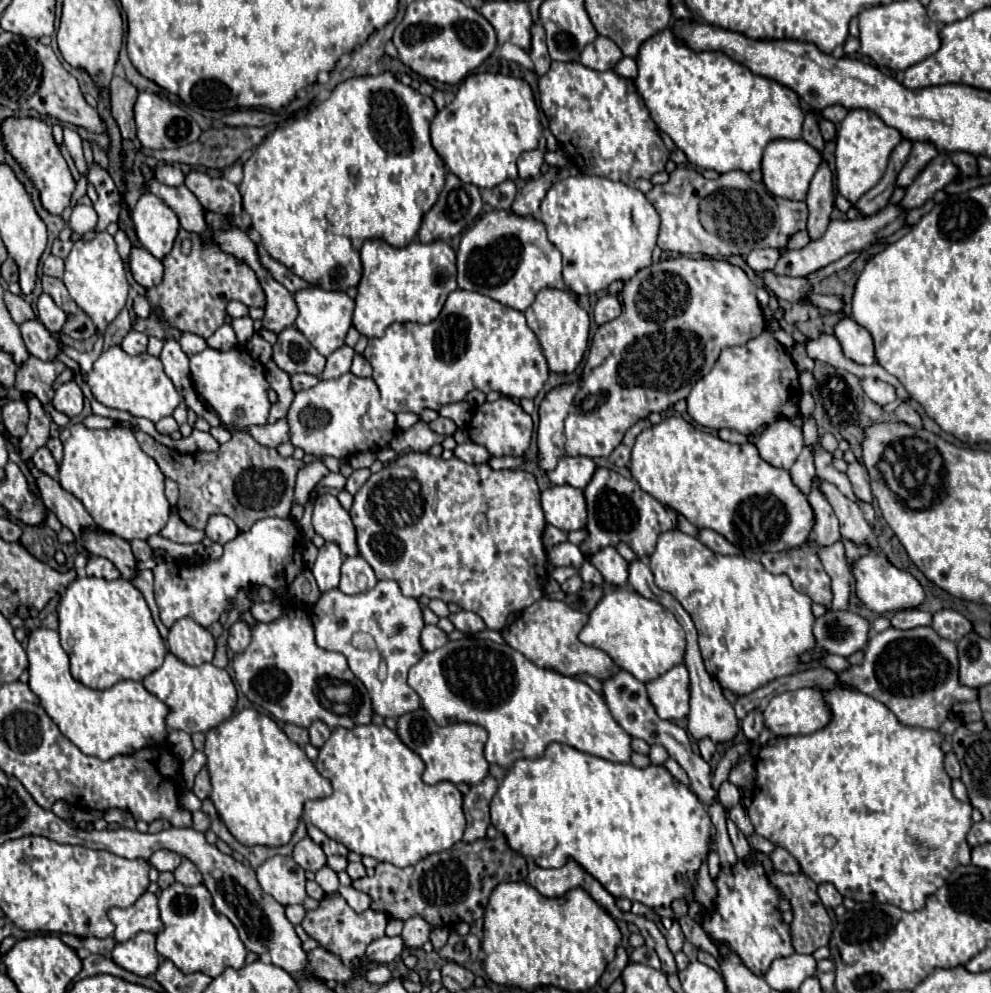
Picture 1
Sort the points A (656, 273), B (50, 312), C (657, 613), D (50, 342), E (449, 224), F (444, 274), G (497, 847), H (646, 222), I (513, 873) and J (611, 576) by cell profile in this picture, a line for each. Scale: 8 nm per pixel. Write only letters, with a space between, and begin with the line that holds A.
A
B
C
D
E
F
G I
H
J

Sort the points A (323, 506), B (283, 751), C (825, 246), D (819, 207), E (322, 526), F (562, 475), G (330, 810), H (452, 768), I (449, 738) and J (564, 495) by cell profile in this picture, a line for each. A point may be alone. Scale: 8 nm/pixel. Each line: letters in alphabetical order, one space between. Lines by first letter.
A E
B
C
D
F
G
H I
J

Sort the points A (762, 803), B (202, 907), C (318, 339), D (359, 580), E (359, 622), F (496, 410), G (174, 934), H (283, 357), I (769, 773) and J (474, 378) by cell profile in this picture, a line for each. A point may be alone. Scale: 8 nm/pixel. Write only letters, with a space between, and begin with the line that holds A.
A I
B G
C
D
E
F
H
J

